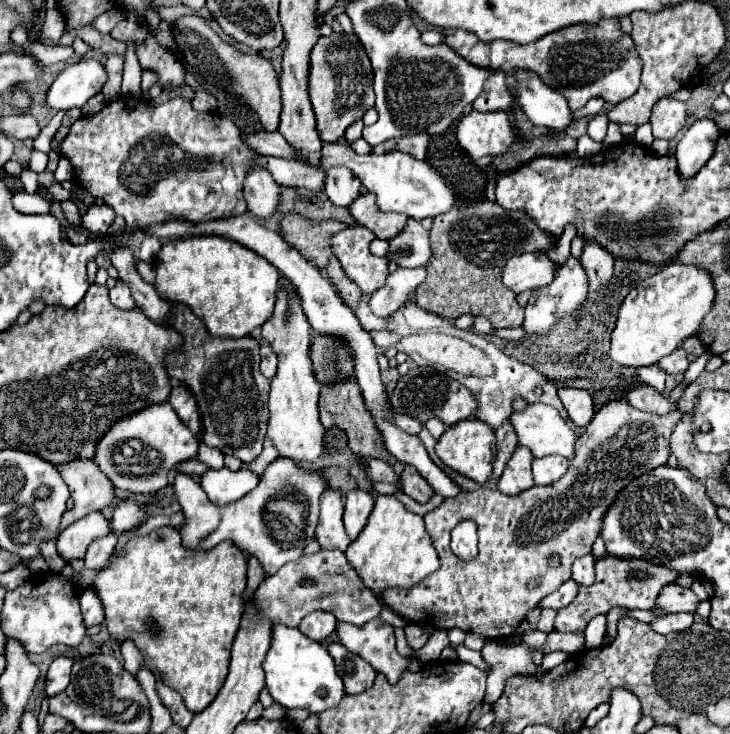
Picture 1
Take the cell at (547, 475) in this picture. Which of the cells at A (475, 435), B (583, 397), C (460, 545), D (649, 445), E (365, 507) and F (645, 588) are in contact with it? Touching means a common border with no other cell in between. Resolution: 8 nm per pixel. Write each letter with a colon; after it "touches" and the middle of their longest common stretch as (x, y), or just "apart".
A: apart
B: apart
C: apart
D: touches (557, 479)
E: apart
F: apart

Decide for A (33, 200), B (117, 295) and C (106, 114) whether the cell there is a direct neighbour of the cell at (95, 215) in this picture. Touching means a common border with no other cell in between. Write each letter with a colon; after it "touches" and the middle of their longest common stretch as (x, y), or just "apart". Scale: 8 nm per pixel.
A: apart
B: apart
C: touches (112, 208)

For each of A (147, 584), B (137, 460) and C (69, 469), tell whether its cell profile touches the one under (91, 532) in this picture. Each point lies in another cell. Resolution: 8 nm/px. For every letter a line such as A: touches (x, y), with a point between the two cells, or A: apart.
A: apart
B: apart
C: touches (78, 519)

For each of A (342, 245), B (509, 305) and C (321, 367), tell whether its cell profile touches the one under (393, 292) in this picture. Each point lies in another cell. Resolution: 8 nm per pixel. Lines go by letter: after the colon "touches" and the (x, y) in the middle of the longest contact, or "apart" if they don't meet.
A: touches (379, 287)
B: touches (423, 281)
C: apart

